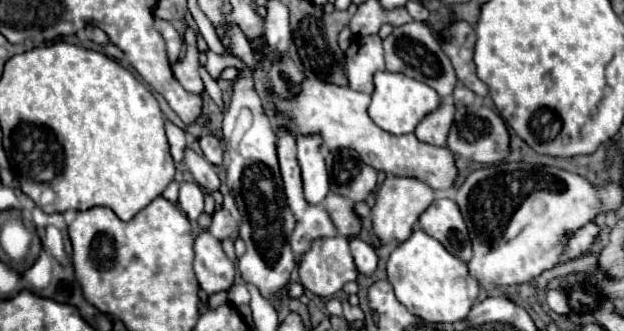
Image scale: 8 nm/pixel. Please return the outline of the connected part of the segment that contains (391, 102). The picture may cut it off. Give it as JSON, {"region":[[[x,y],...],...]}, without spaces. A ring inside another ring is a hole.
{"region":[[[377,71],[373,75],[373,101],[369,107],[369,115],[371,119],[385,131],[393,133],[393,135],[403,135],[403,133],[411,133],[417,123],[431,111],[437,109],[437,105],[441,103],[441,97],[437,95],[437,91],[433,91],[429,85],[407,77],[403,73],[391,73],[391,71]]]}

